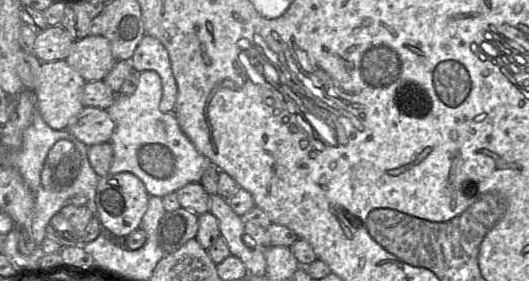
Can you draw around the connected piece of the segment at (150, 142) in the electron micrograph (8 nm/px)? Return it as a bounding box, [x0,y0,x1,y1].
[107,70,212,197]

